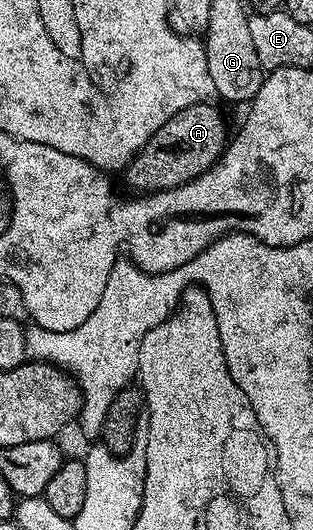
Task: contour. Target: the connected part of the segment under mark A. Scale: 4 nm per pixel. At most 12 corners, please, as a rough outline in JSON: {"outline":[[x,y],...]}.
{"outline":[[210,101],[177,112],[127,166],[132,191],[172,190],[229,141]]}

